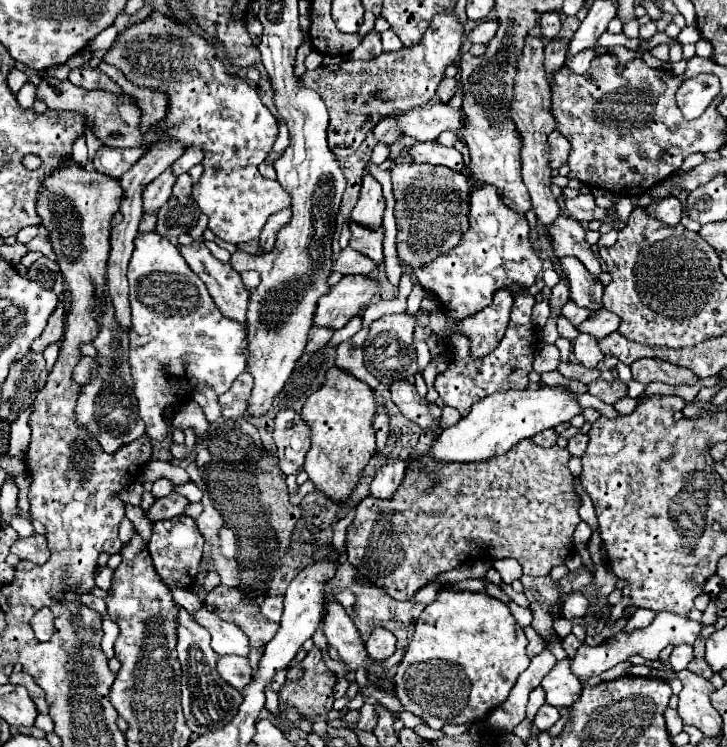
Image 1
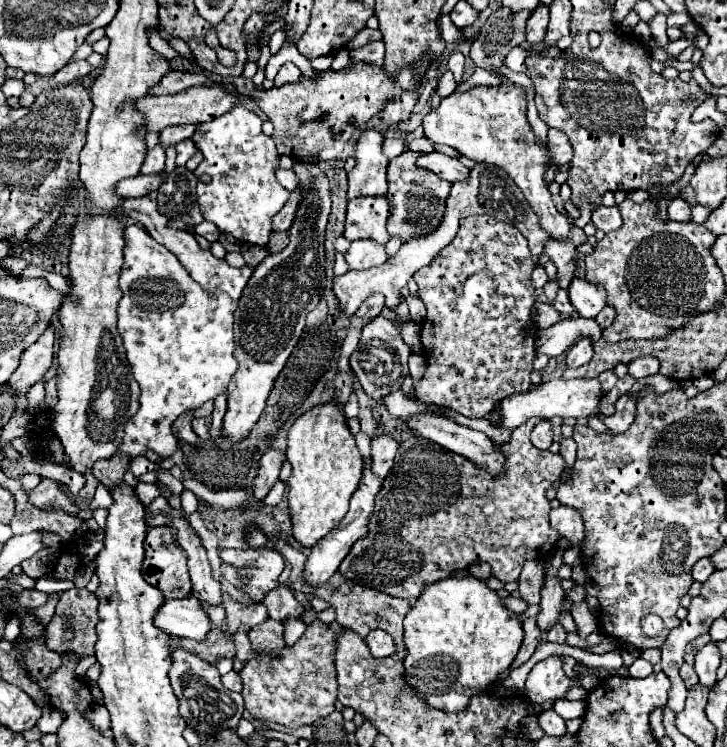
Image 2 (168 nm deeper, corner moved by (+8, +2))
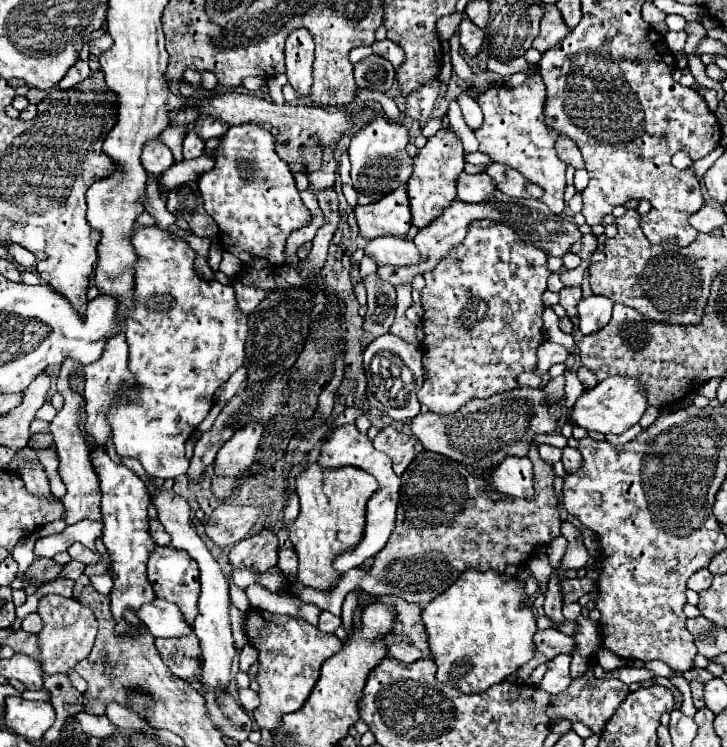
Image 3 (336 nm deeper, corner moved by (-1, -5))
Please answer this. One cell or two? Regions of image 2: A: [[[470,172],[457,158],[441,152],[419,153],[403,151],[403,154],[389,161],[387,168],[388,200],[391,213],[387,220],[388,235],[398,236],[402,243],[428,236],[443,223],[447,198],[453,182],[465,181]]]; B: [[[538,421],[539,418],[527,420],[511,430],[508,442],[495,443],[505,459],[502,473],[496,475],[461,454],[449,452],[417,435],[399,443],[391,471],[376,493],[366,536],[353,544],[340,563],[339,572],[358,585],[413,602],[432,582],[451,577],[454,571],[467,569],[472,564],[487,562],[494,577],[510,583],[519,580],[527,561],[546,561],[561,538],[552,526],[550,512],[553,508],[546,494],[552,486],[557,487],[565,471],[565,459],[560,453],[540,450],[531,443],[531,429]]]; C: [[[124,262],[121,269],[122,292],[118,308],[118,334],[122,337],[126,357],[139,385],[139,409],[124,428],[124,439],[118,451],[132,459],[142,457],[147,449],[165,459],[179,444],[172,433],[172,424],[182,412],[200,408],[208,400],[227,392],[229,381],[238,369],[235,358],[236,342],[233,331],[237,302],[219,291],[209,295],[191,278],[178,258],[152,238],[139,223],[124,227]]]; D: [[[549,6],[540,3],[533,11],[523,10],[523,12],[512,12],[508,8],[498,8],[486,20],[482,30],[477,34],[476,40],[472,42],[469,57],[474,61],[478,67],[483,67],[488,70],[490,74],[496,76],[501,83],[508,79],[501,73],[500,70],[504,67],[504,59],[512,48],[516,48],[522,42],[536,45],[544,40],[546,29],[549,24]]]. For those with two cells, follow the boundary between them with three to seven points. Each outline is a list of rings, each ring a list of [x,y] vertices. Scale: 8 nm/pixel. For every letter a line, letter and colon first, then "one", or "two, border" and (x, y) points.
A: two, border (418, 154), (415, 159), (415, 163), (418, 166), (430, 169), (451, 183)
B: one
C: one
D: two, border (531, 11), (525, 23), (525, 39), (527, 41)

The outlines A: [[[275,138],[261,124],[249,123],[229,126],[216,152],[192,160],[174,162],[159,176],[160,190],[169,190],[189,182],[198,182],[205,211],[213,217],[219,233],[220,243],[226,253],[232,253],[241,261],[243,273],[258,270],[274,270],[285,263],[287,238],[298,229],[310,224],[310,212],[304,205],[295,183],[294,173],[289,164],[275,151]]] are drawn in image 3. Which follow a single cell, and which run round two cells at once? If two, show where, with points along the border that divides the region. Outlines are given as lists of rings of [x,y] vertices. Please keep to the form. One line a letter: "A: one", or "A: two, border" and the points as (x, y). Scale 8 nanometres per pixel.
A: two, border (214, 152), (212, 168), (207, 170), (198, 181)

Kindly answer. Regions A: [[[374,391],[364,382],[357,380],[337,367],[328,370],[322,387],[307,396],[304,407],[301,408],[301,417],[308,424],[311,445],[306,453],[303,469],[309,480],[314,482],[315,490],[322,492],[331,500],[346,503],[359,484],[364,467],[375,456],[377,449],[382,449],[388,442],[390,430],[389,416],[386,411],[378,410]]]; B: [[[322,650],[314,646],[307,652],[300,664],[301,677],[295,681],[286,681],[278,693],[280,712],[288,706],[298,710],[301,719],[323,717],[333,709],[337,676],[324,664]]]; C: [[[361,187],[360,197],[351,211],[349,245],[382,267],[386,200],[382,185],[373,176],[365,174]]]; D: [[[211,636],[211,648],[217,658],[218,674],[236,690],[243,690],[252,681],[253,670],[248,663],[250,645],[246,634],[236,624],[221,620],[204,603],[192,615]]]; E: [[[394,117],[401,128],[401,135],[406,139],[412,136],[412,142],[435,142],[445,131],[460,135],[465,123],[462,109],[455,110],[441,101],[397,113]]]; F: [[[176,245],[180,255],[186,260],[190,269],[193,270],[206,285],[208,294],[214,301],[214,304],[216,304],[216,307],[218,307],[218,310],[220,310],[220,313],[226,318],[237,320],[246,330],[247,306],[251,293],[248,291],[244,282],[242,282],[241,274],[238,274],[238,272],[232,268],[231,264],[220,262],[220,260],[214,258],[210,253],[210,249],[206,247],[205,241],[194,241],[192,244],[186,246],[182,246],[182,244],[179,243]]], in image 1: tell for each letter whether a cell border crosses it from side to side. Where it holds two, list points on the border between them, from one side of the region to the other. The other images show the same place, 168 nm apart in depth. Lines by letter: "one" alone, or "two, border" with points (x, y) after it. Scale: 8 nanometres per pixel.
A: two, border (378, 410), (371, 419), (371, 427), (377, 448)
B: one
C: two, border (351, 221), (355, 221), (367, 228), (377, 228), (382, 225)
D: two, border (219, 656), (235, 654), (246, 657)
E: one
F: one

